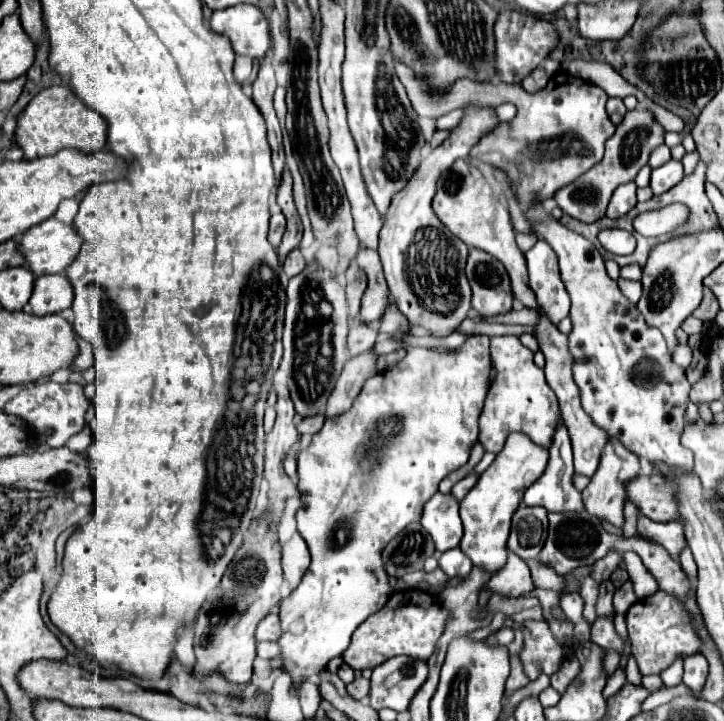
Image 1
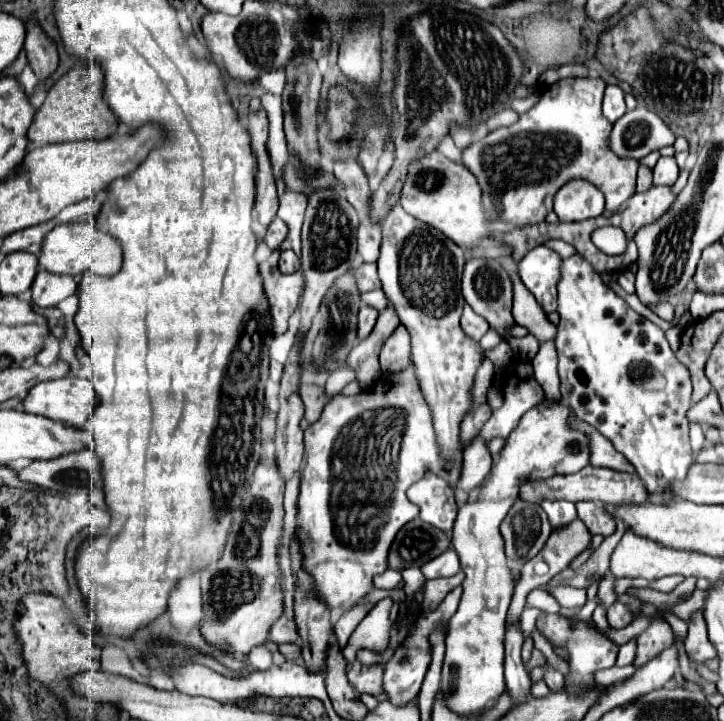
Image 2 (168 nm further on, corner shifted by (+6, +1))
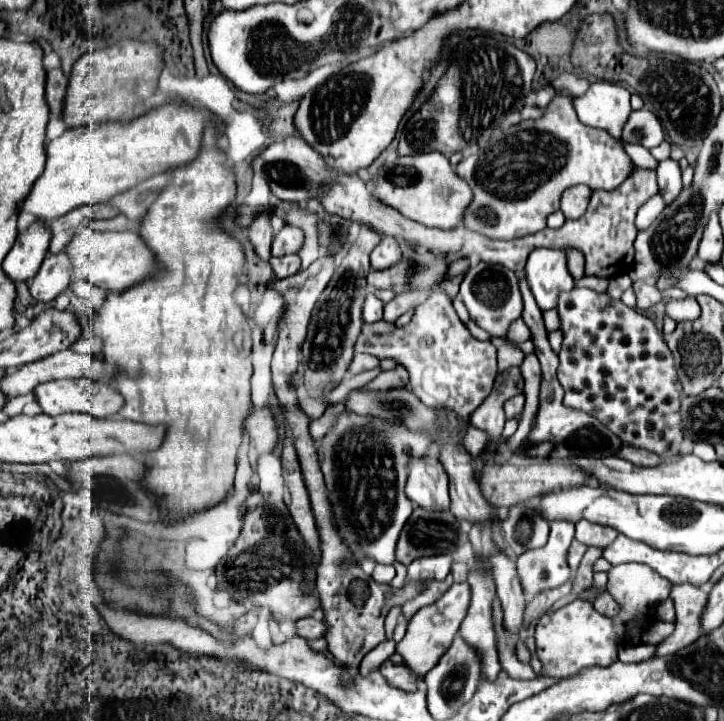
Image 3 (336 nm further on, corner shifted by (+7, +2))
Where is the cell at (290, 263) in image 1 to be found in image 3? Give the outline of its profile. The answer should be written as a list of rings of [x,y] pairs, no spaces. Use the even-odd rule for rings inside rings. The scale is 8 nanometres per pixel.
[[[289,254],[289,256],[281,256],[281,258],[271,258],[269,260],[273,266],[273,272],[277,278],[289,278],[293,274],[299,272],[301,268],[301,260],[297,254]]]

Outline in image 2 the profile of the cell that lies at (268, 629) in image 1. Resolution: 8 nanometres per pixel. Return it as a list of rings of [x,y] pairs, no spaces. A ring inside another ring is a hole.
[[[282,615],[282,617],[276,621],[276,625],[272,625],[268,639],[270,639],[272,643],[294,643],[294,641],[298,639],[294,621]]]

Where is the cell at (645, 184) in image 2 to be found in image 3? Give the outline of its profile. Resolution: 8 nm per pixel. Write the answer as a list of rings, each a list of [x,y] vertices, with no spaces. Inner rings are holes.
[[[623,144],[625,152],[629,154],[629,158],[633,160],[633,164],[641,166],[641,168],[657,168],[658,162],[653,158],[650,151],[640,144]]]

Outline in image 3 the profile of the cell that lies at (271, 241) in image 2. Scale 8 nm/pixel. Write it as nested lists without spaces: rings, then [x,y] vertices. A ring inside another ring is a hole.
[[[285,224],[281,230],[275,232],[273,238],[273,256],[285,256],[285,254],[297,254],[303,246],[303,230],[295,228],[291,224]]]

